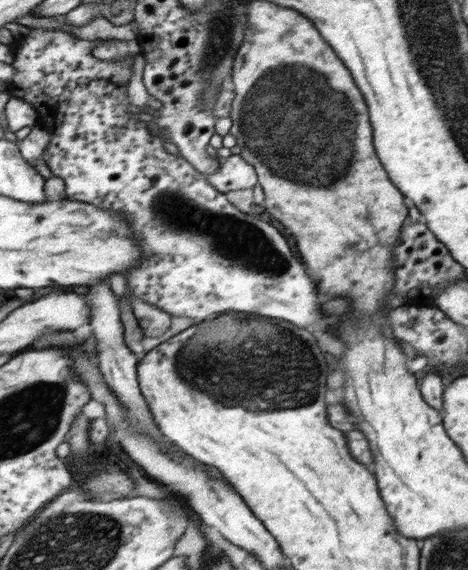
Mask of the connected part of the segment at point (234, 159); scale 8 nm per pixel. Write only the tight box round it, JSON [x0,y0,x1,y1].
[208,154,258,193]

